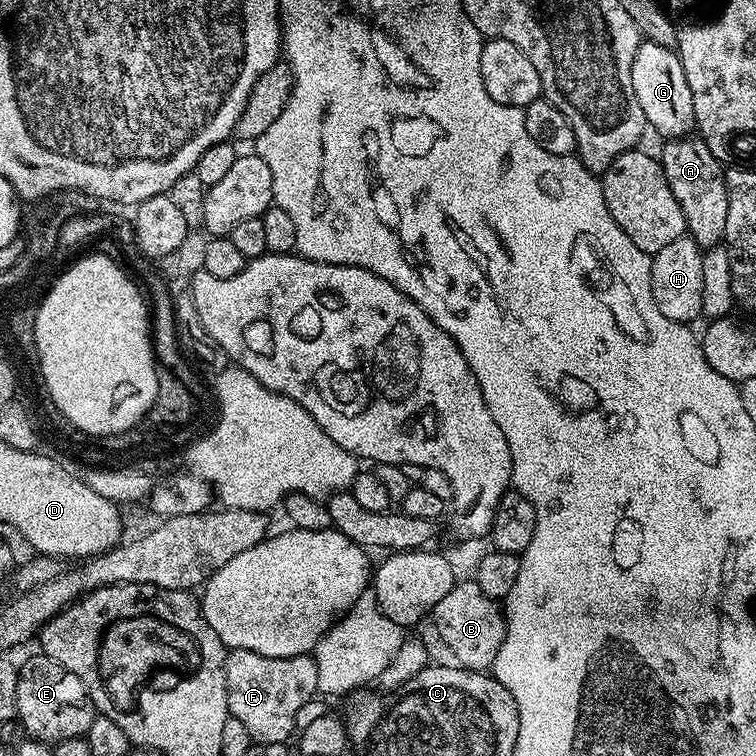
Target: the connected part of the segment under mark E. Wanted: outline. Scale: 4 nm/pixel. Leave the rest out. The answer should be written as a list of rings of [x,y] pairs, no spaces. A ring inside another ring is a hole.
[[[43,654],[32,656],[24,665],[19,665],[16,674],[16,716],[31,739],[51,746],[66,738],[85,737],[90,722],[97,714],[86,686],[82,686],[78,674],[70,674],[66,666]]]

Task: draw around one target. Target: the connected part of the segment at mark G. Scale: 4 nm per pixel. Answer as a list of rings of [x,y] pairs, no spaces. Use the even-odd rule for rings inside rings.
[[[641,43],[636,53],[631,53],[630,78],[638,106],[642,106],[645,125],[663,138],[679,138],[689,135],[696,127],[694,98],[690,98],[690,82],[682,70],[679,55],[673,49],[657,44]]]

